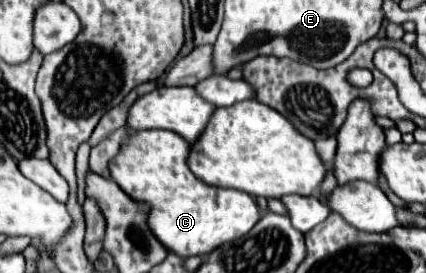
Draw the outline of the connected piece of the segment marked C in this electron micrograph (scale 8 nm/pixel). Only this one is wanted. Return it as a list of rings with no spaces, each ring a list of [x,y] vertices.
[[[137,131],[137,137],[125,145],[111,161],[109,161],[109,171],[113,181],[135,201],[145,201],[151,203],[153,213],[149,215],[149,227],[153,233],[157,233],[157,239],[173,253],[181,257],[191,257],[191,255],[209,255],[213,249],[217,249],[223,243],[235,241],[243,235],[247,235],[257,221],[261,219],[261,211],[255,203],[255,199],[243,191],[237,189],[223,189],[223,187],[213,187],[197,179],[189,165],[187,157],[191,151],[191,143],[185,141],[181,135],[171,133],[171,131]]]

